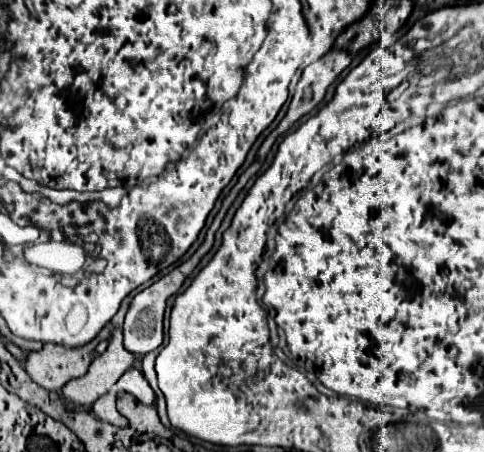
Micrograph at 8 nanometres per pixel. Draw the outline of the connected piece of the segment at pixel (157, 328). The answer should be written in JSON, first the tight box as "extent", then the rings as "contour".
{"extent":[123,223,217,357],"contour":[[[217,223],[209,227],[203,245],[189,257],[189,261],[177,265],[171,273],[167,273],[165,277],[161,277],[159,281],[155,281],[151,287],[147,287],[147,289],[143,289],[141,293],[135,295],[131,307],[129,307],[127,315],[125,315],[125,325],[123,325],[123,335],[125,335],[123,347],[125,347],[129,353],[133,353],[133,355],[137,355],[137,357],[143,357],[145,353],[157,349],[157,347],[163,343],[163,313],[165,313],[165,303],[167,303],[167,299],[169,299],[171,295],[175,295],[175,293],[179,291],[179,287],[181,287],[183,281],[191,275],[191,271],[197,267],[197,263],[201,261],[201,257],[213,247],[215,231],[217,231]]]}

